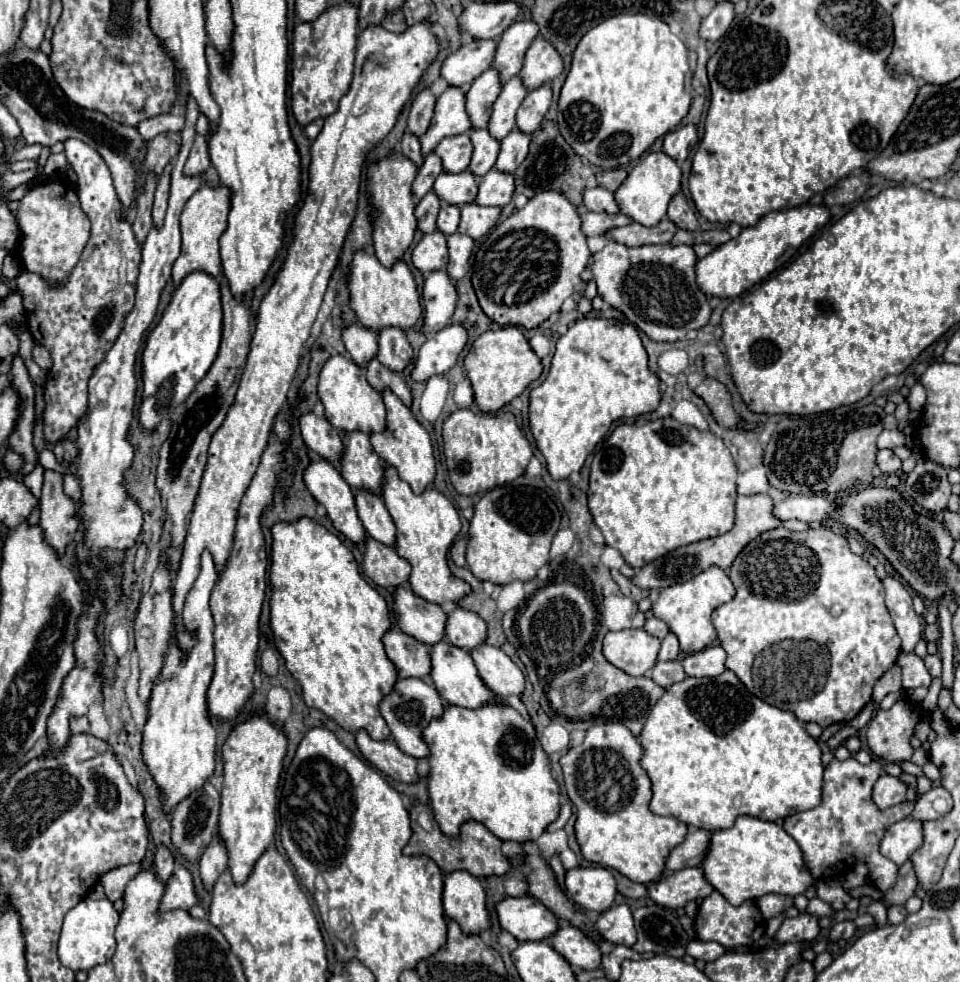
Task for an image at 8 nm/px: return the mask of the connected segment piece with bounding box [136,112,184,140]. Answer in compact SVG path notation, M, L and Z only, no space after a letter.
M170 112L169 115L183 117L152 117L136 125L137 130L145 140L153 139L161 132L177 132L184 128L184 112Z

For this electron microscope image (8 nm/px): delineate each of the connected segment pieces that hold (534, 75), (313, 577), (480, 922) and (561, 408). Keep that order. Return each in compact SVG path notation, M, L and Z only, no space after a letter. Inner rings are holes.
M537 37L525 53L519 75L523 85L531 91L555 79L561 71L563 71L561 55L555 51L555 47L549 41L545 41L543 37Z
M299 517L297 521L279 521L271 527L271 613L269 623L275 645L285 659L287 669L303 687L303 701L335 719L343 729L365 729L373 739L387 739L389 727L379 713L379 701L397 681L397 671L385 655L381 637L389 631L389 611L385 599L363 579L359 565L347 545L327 531L321 523Z
M457 869L443 873L443 909L445 915L455 919L467 935L489 929L485 889L469 871Z
M579 319L557 341L547 379L529 395L529 429L555 481L581 471L595 445L621 417L657 409L659 377L647 365L639 333L615 319Z

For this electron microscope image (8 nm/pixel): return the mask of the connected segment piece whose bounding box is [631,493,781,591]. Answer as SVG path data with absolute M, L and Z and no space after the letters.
M767 493L763 495L751 495L751 497L737 497L737 505L735 505L735 525L729 533L725 535L719 535L719 537L713 537L713 539L703 539L703 541L697 541L697 543L691 543L691 545L685 545L685 547L679 547L675 551L671 551L669 555L663 555L647 565L643 565L633 577L631 581L641 587L641 589L665 589L669 585L675 585L675 583L685 583L689 579L693 579L697 573L705 571L707 567L711 565L717 565L721 569L729 569L731 563L735 561L735 557L739 555L739 551L755 537L759 537L761 533L769 531L769 529L775 529L781 525L779 519L775 519L771 515L771 507L773 507L773 501Z

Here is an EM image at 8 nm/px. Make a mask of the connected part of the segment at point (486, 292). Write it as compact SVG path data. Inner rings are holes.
M557 191L537 193L523 209L517 209L511 217L499 223L481 243L473 265L473 289L479 305L491 321L499 325L517 325L523 329L535 329L539 323L559 311L561 303L573 295L579 275L585 269L591 253L587 249L585 235L581 231L581 219L577 209Z

